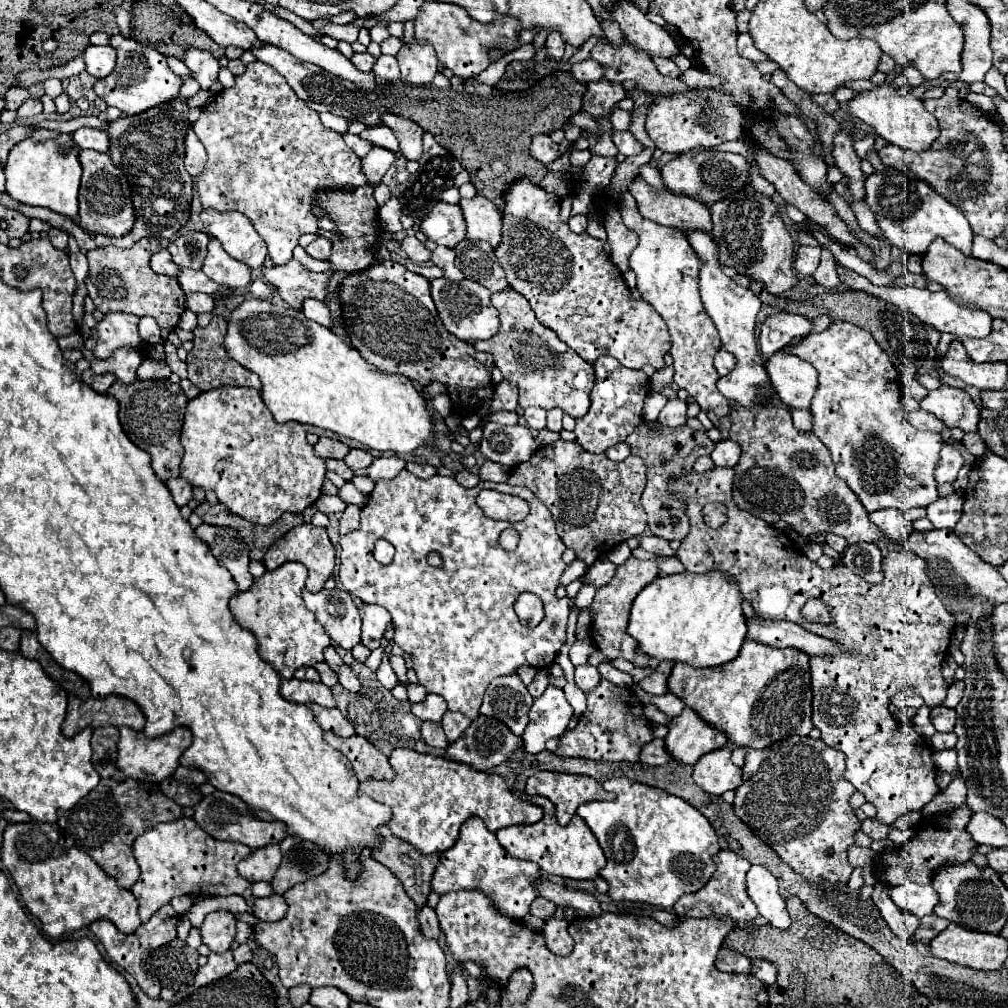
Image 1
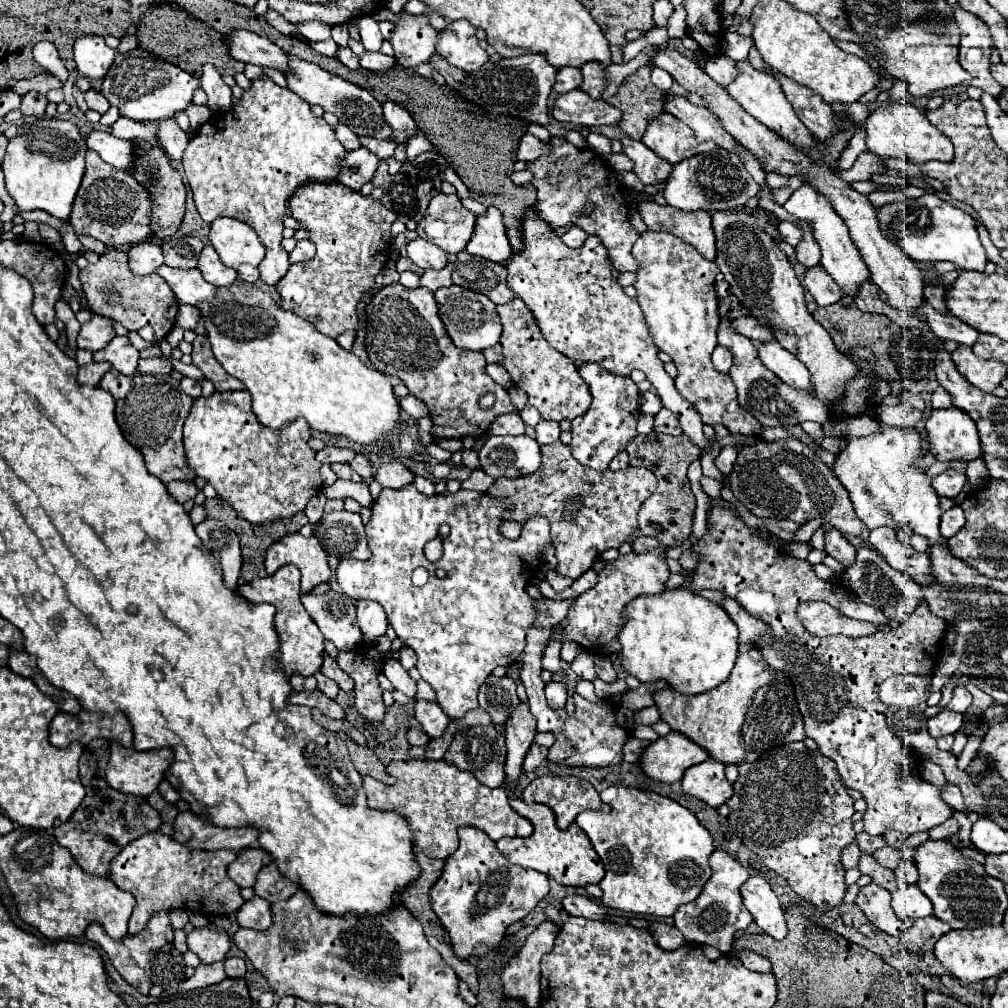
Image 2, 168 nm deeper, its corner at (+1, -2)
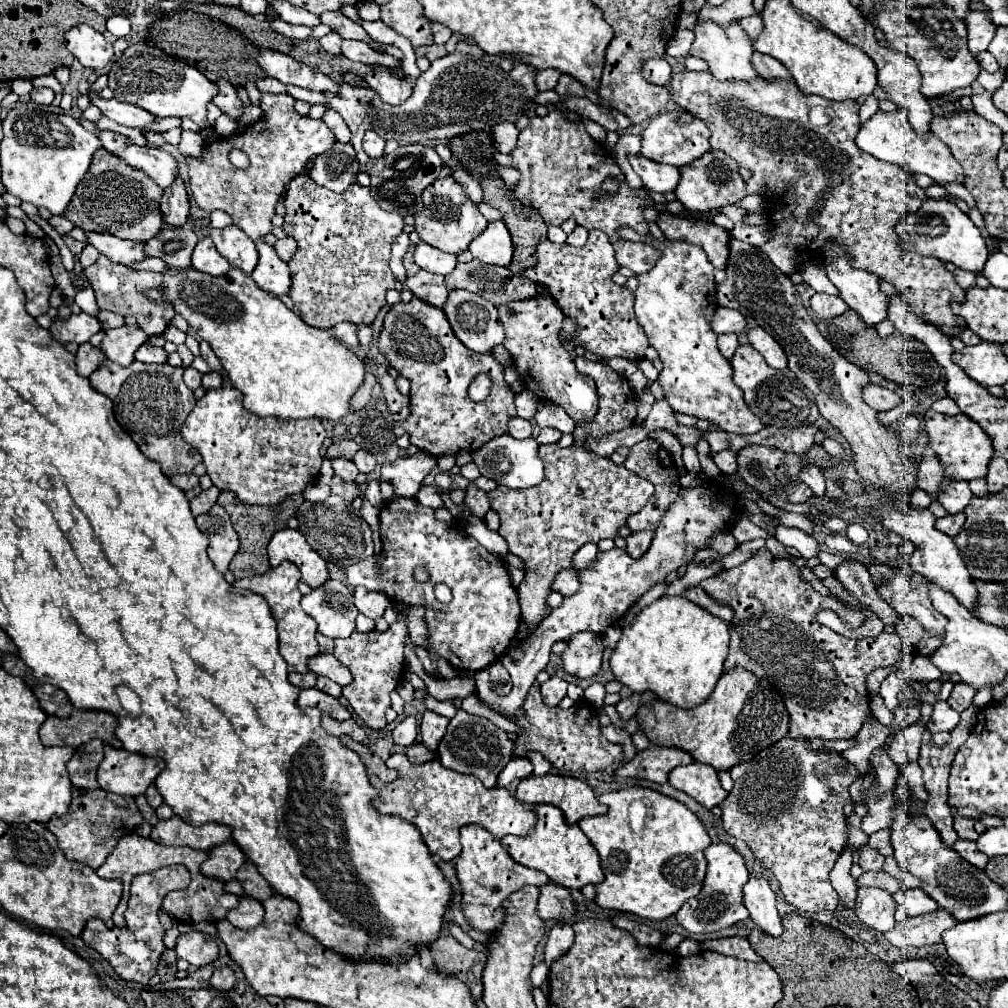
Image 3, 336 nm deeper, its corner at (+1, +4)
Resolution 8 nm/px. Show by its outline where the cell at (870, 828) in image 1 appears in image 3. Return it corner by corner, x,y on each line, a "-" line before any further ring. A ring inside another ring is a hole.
864,845
864,849
860,851
860,861
858,861
862,871
878,871
878,869
882,869
882,863
884,863
884,855
880,855
872,847

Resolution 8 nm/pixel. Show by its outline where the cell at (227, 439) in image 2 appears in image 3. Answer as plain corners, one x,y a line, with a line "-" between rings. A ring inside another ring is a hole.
234,387
208,389
186,417
182,437
204,457
206,473
222,491
234,491
248,505
276,505
290,493
302,493
320,473
320,445
326,429
320,419
256,417
242,405

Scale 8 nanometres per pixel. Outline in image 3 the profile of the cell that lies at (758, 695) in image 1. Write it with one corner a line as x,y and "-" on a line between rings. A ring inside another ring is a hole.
744,669
724,673
710,699
692,711
654,699
638,709
636,719
650,743
684,749
696,763
710,765
716,771
730,771
734,765
750,761
756,753
786,737
788,729
788,715
780,693
768,681
760,681

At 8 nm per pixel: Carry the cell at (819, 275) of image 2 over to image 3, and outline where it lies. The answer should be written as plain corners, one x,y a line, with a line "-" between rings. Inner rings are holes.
816,293
816,295
810,299
810,309
814,311
816,319
822,321
822,319
832,319
832,317
842,315
844,311
848,311
848,305
846,305
840,297

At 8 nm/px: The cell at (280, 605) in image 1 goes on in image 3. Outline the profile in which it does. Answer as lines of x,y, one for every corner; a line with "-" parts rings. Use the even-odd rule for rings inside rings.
284,561
284,563
280,563
274,569
270,569
264,575
256,575
256,577
250,577
250,579
234,581
234,587
250,589
252,593
258,593
258,595
262,595
268,601
270,611
272,611
272,615
274,615
274,619
278,623
276,629
278,629
278,641
280,641
280,655
288,663
288,671
308,673
308,669
306,669
308,659
314,657
320,651
318,651
318,643
316,643
314,619
306,617
306,613
300,607
302,595
298,591
298,581
300,581
298,567
294,563
290,563
290,561

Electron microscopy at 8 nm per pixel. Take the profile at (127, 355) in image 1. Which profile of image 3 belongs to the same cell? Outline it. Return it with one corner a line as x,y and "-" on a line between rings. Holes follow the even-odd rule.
118,327
118,329
108,329
100,349
106,353
110,361
116,361
120,365
130,365
134,361
136,349
148,341
148,335
140,327

